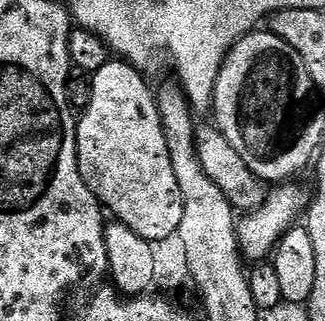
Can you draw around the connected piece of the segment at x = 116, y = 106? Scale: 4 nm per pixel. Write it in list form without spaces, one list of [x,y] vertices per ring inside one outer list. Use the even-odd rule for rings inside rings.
[[[108,60],[97,73],[90,75],[91,99],[87,111],[77,122],[75,139],[79,149],[79,171],[85,184],[95,193],[116,222],[125,224],[152,244],[166,238],[174,239],[181,228],[183,197],[173,176],[169,148],[165,148],[165,132],[159,115],[159,103],[153,90],[147,87],[144,75],[129,62]]]

